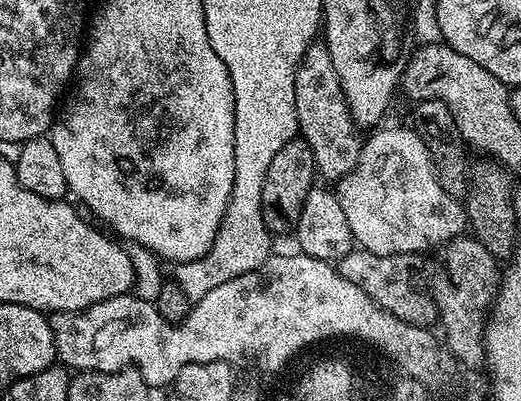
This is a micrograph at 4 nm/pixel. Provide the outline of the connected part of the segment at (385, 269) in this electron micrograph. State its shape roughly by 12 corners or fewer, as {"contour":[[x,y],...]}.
{"contour":[[354,249],[339,270],[416,327],[438,322],[437,300],[409,276],[407,255]]}

